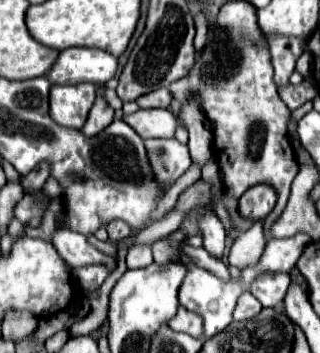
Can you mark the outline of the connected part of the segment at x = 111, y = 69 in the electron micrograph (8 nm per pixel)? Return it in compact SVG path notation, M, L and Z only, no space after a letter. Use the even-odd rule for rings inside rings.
M94 47L64 49L48 73L50 83L76 85L96 83L106 85L118 71L118 57Z

